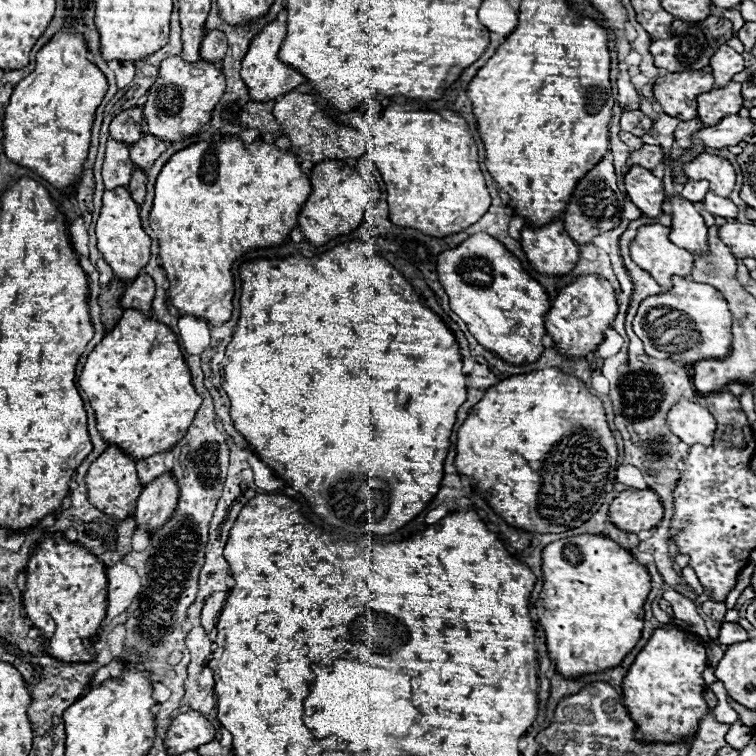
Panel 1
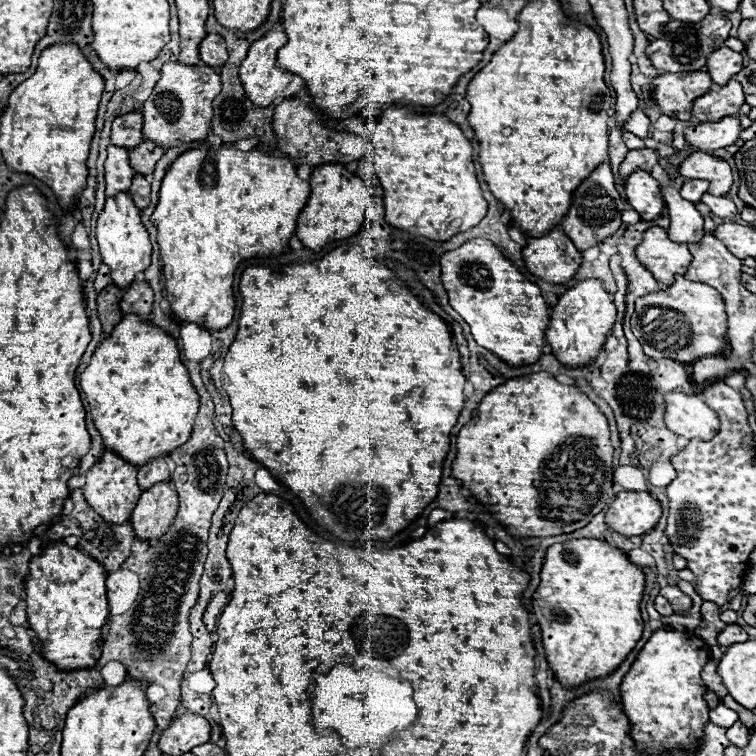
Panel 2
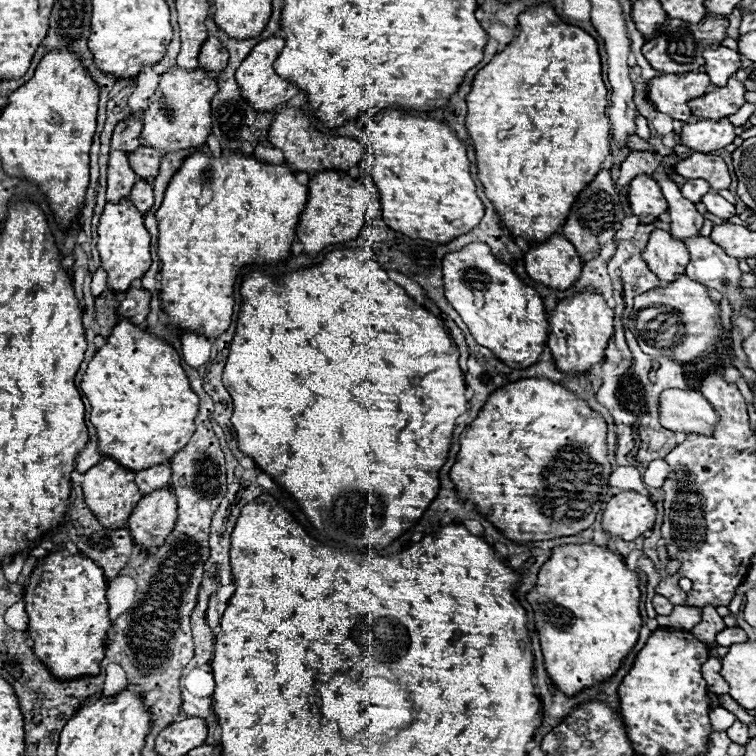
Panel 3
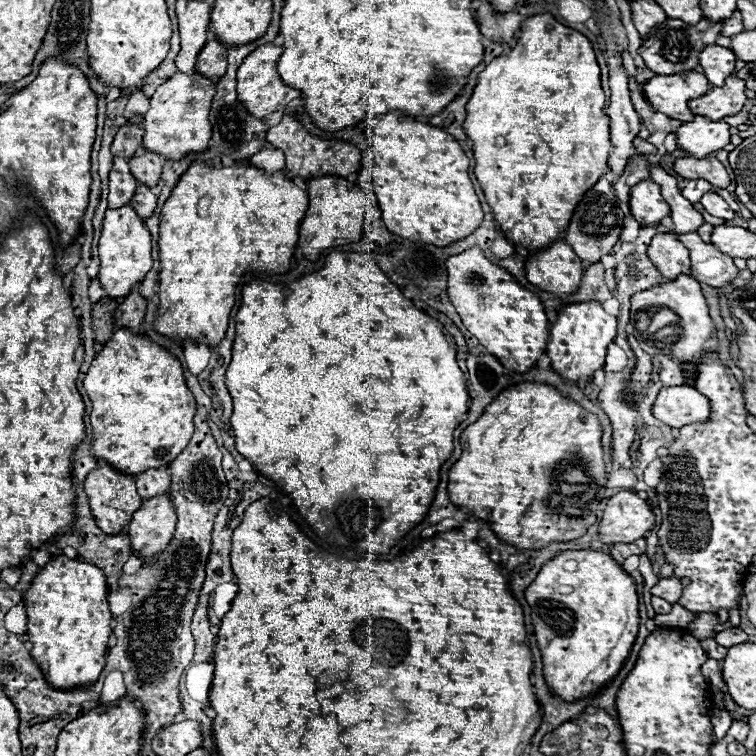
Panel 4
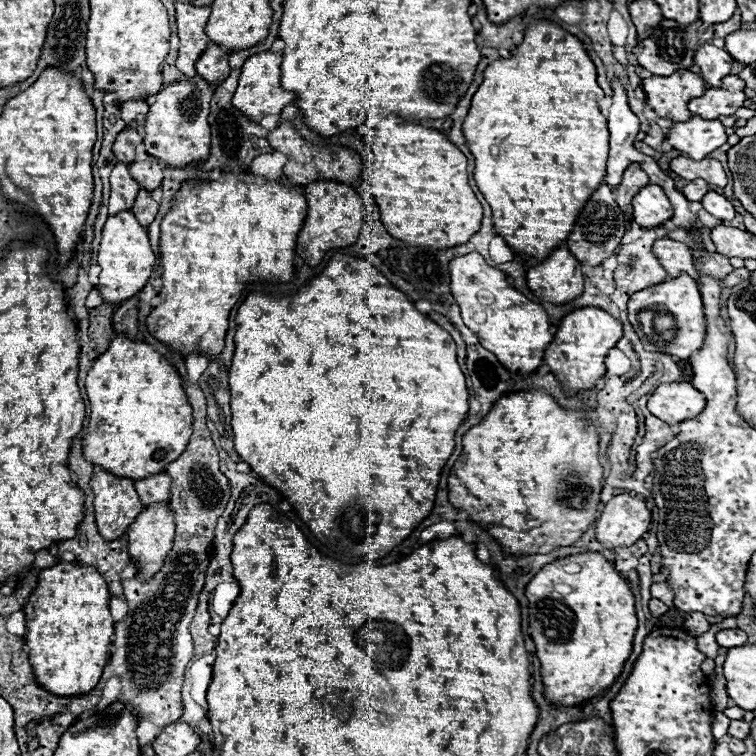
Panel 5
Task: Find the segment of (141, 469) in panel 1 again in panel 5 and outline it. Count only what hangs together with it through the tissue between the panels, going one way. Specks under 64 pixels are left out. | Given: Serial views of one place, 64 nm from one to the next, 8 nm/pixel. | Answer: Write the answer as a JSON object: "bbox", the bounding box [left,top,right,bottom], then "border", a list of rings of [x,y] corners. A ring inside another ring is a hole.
{"bbox":[136,472,172,506],"border":[[[166,472],[154,474],[154,476],[144,478],[144,480],[138,480],[136,490],[138,490],[138,496],[140,496],[142,504],[144,506],[166,504],[170,500],[170,482],[172,482],[172,478]]]}

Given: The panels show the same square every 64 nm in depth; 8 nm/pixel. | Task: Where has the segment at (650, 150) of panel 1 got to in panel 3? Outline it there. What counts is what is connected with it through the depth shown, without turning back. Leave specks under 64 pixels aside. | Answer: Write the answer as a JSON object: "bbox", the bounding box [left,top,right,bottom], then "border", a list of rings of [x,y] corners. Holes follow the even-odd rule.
{"bbox":[616,152,660,196],"border":[[[630,152],[628,158],[622,162],[620,166],[620,178],[616,180],[616,188],[622,196],[626,196],[628,192],[628,186],[630,182],[640,176],[640,174],[646,174],[646,176],[652,176],[652,172],[656,170],[660,162],[656,160],[656,154],[654,152]]]}

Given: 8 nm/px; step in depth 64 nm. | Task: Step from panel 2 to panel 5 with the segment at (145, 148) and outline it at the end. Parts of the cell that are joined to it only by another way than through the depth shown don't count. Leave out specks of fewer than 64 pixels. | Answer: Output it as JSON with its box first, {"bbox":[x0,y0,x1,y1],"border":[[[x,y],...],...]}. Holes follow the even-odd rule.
{"bbox":[128,156,164,192],"border":[[[150,156],[144,162],[132,162],[132,166],[128,166],[128,168],[130,168],[132,178],[142,186],[142,190],[154,192],[154,190],[162,188],[164,172],[162,172],[160,162],[154,156]]]}

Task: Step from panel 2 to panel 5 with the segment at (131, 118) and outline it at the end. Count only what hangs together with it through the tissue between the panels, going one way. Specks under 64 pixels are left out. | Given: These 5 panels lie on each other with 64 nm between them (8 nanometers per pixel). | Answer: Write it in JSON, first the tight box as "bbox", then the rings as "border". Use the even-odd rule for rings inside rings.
{"bbox":[114,130,142,166],"border":[[[136,130],[120,132],[114,142],[114,154],[116,154],[118,162],[124,162],[126,166],[130,166],[134,162],[134,152],[136,152],[138,144],[142,144],[142,136]]]}

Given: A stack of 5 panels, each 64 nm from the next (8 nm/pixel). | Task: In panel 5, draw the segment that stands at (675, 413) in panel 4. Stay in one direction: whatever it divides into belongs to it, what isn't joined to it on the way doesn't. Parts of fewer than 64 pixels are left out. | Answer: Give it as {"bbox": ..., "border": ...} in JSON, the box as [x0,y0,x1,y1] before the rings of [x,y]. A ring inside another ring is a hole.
{"bbox":[648,382,706,424],"border":[[[690,382],[660,384],[648,400],[648,410],[668,424],[680,424],[686,418],[694,418],[704,406],[706,400],[694,386],[690,386]]]}

